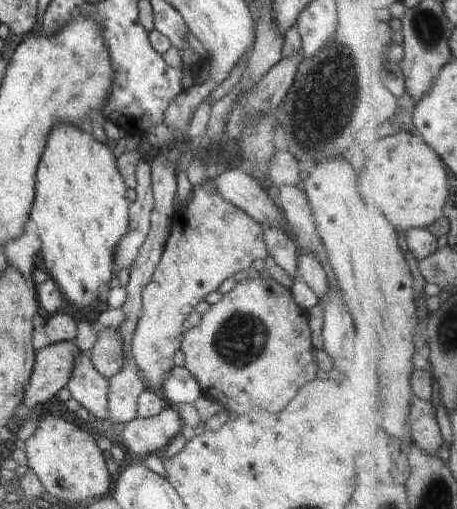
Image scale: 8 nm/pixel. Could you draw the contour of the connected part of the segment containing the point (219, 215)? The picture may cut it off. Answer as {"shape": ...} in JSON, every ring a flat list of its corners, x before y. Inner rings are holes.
{"shape":[[208,177,205,182,193,187,192,199,184,207,172,212,171,230,167,235,160,263,142,292,142,313,132,338,131,352,148,389,156,391,169,403,169,399,162,393,161,381,175,366,173,357,181,349,184,323,188,315,208,294,217,292,226,279,235,275,244,276,256,259,264,260,269,256,262,225,231,201,226,201,216,189,215,181]]}

